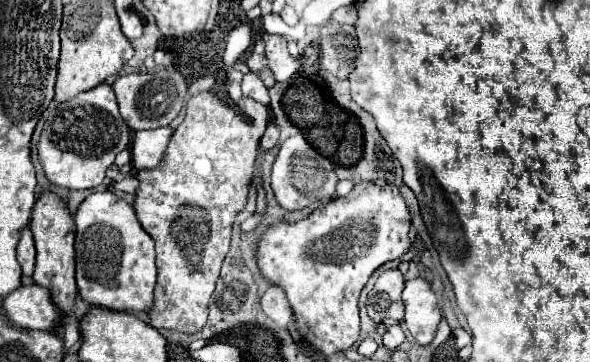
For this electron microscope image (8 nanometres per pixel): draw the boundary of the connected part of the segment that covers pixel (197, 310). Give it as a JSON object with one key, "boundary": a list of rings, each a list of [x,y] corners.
{"boundary":[[[201,92],[187,100],[185,120],[175,128],[167,152],[161,164],[153,170],[137,174],[139,188],[135,190],[135,214],[153,238],[157,250],[157,284],[153,292],[153,306],[147,312],[153,328],[169,328],[179,332],[199,332],[209,318],[209,298],[215,290],[223,258],[229,252],[231,232],[235,216],[243,212],[247,202],[247,190],[251,186],[251,174],[257,158],[257,146],[265,132],[267,108],[251,98],[241,98],[235,108],[223,104],[211,92]]]}

